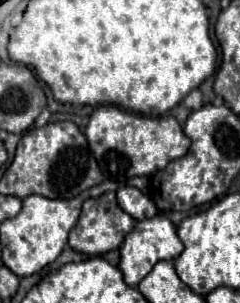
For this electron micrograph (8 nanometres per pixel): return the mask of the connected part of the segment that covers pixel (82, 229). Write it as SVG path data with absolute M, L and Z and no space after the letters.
M106 191L100 197L90 197L90 199L84 201L80 219L78 219L76 227L70 231L68 243L76 253L104 255L112 249L118 249L122 245L126 233L130 233L130 229L134 229L134 219L118 207L114 191Z

